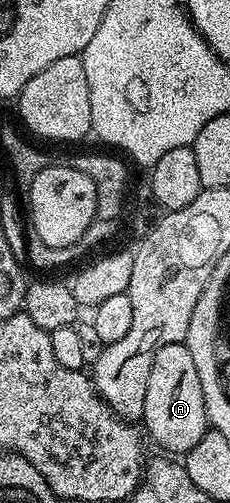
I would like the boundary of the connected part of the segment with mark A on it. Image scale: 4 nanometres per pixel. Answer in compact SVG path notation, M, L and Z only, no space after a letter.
M185 342L164 345L152 357L152 373L148 373L148 393L144 393L141 422L146 423L145 434L154 438L155 445L174 457L185 456L208 430L200 376L196 374L192 353L188 353Z

